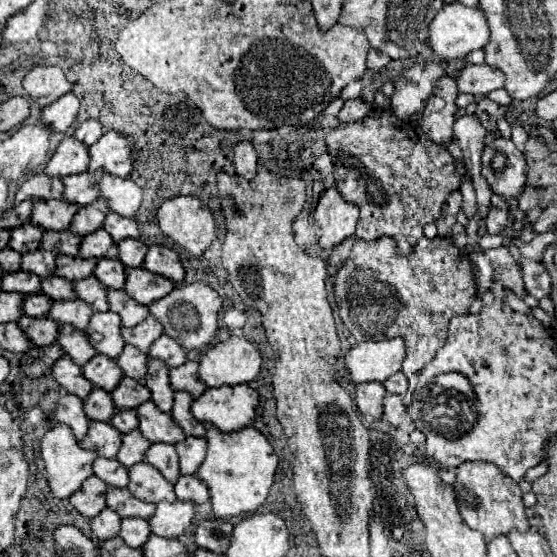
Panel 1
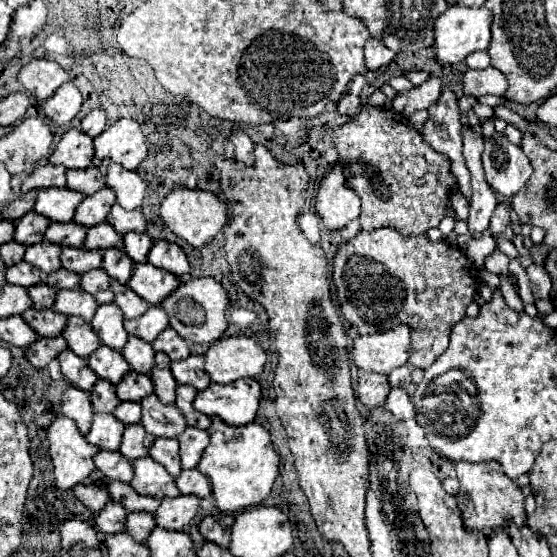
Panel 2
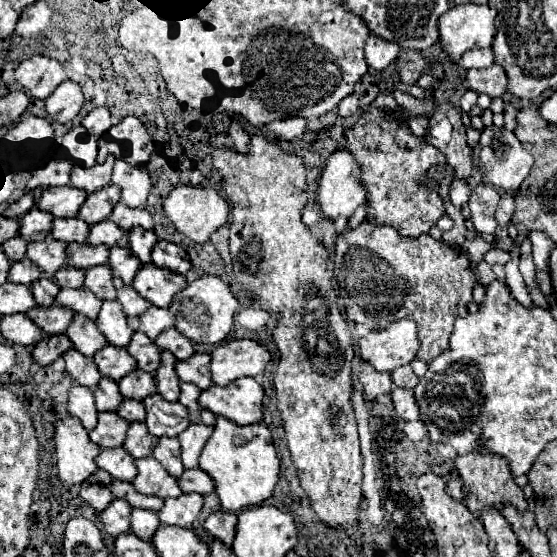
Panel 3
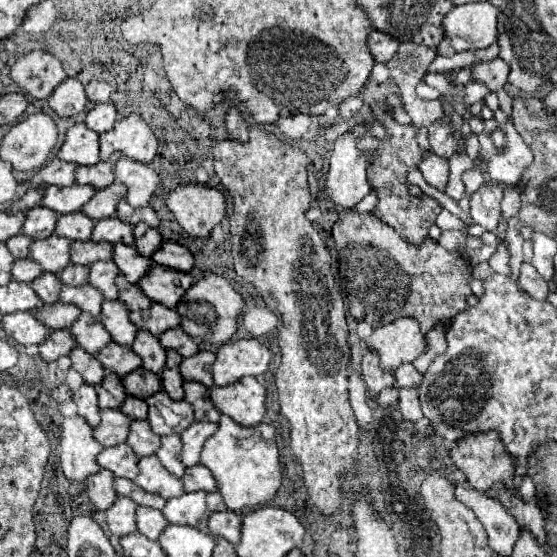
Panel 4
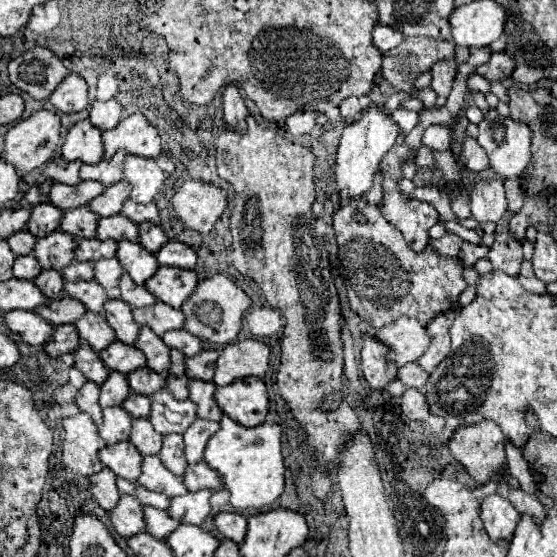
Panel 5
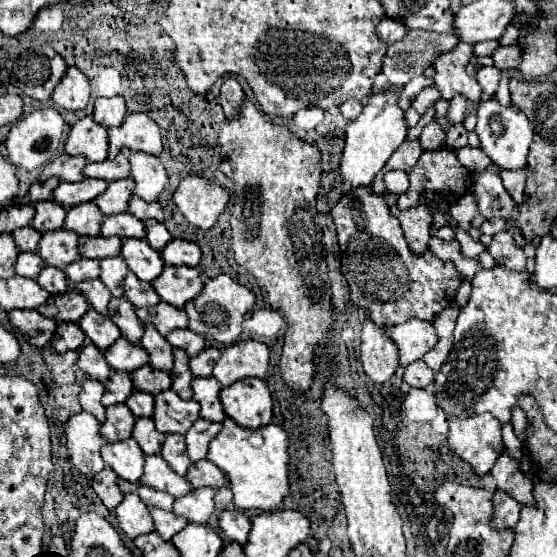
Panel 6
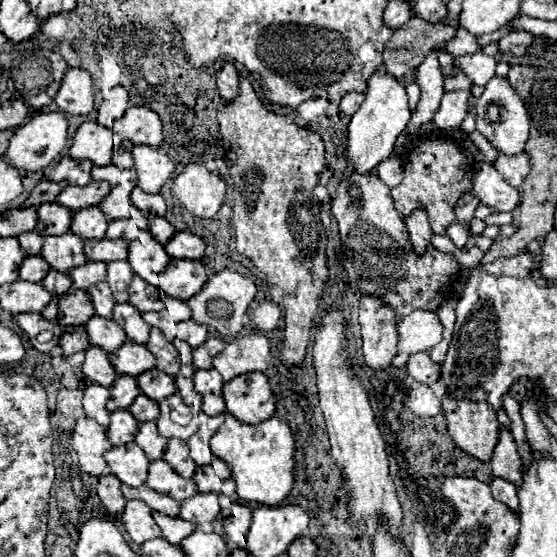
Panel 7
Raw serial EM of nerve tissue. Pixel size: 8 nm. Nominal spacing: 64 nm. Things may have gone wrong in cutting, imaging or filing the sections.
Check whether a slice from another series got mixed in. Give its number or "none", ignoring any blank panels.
none

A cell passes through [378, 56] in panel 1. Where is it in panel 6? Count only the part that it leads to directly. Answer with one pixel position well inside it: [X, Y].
[392, 31]

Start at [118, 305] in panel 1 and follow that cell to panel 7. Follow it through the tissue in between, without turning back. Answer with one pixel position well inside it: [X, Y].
[146, 299]

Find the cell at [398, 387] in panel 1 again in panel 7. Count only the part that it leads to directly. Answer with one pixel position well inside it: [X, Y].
[421, 368]

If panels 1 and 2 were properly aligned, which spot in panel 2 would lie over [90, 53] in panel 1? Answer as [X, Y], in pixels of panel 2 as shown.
[90, 48]

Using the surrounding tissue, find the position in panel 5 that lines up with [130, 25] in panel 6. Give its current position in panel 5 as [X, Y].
[130, 25]

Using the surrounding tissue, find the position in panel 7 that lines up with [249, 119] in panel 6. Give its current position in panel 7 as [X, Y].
[248, 113]

